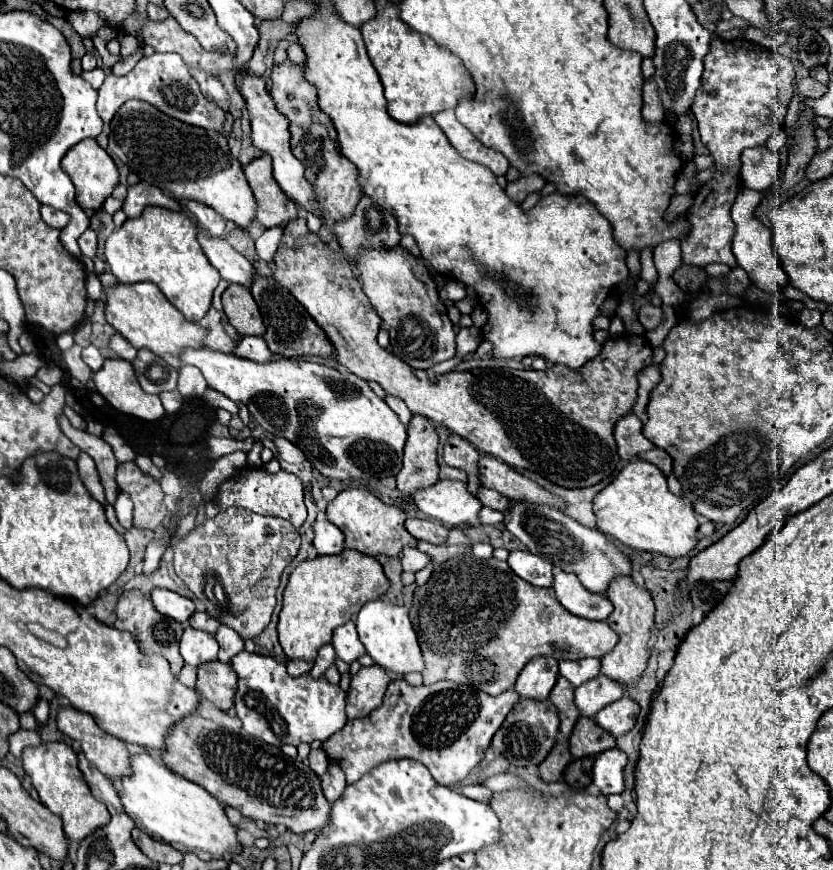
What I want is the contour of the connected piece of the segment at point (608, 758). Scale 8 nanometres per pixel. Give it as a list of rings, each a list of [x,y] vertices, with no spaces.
[[[609,748],[609,750],[595,756],[593,782],[599,786],[599,790],[605,796],[623,792],[623,768],[625,768],[625,764],[627,764],[627,756],[619,748]]]

